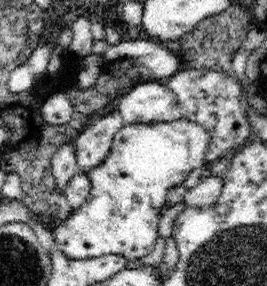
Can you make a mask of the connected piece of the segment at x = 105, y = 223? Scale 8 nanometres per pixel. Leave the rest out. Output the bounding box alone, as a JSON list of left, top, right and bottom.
[51,118,208,262]

